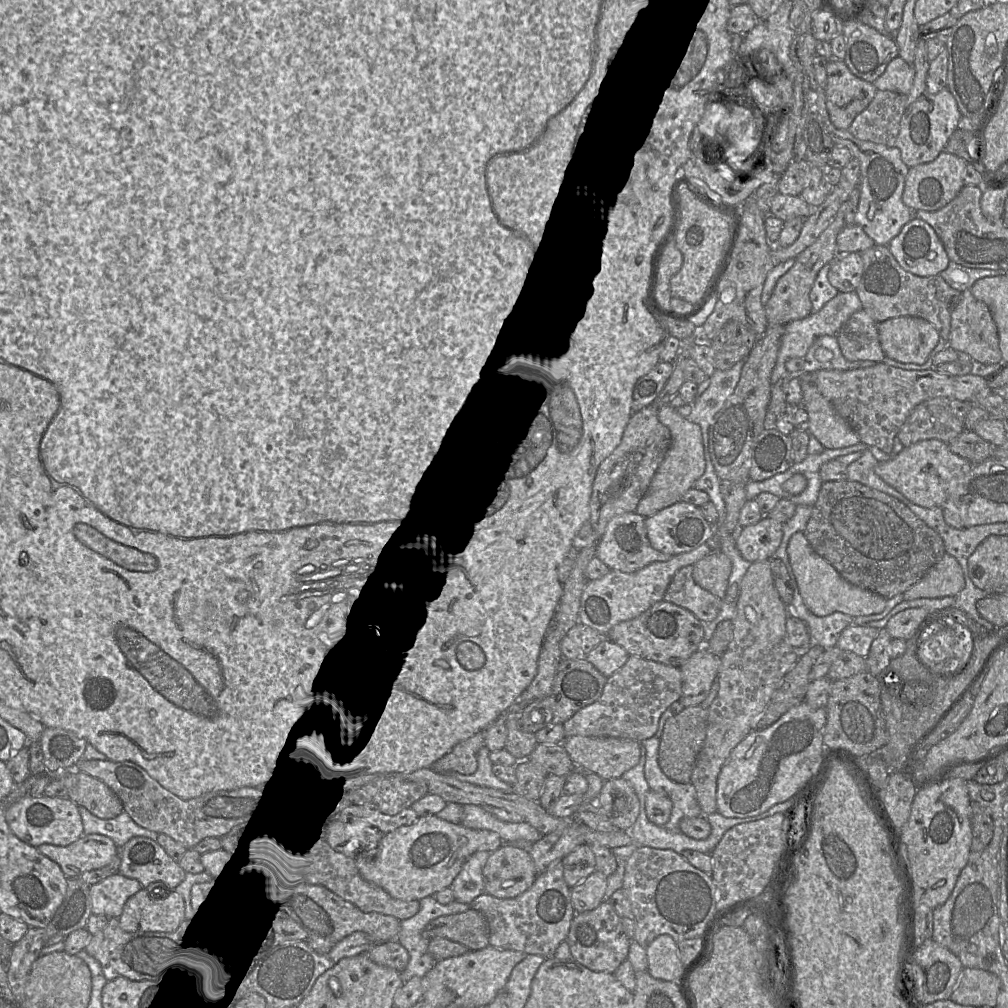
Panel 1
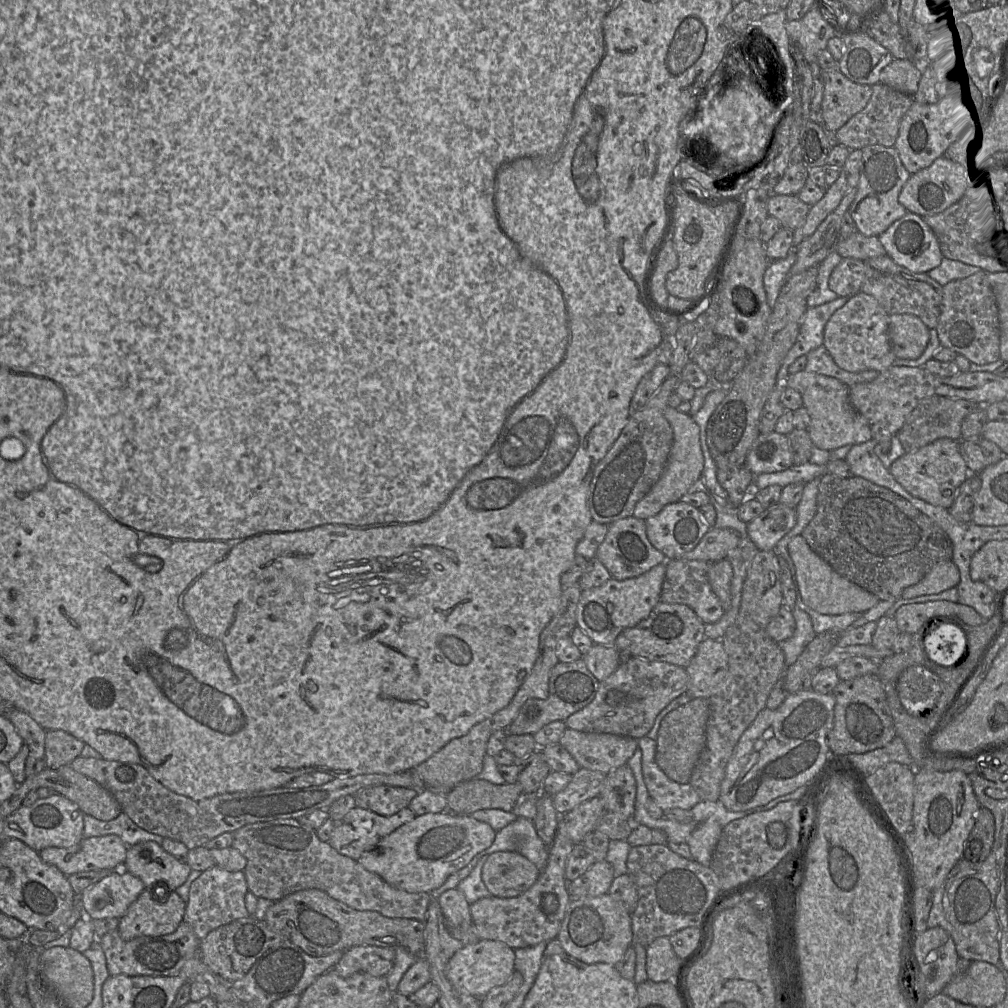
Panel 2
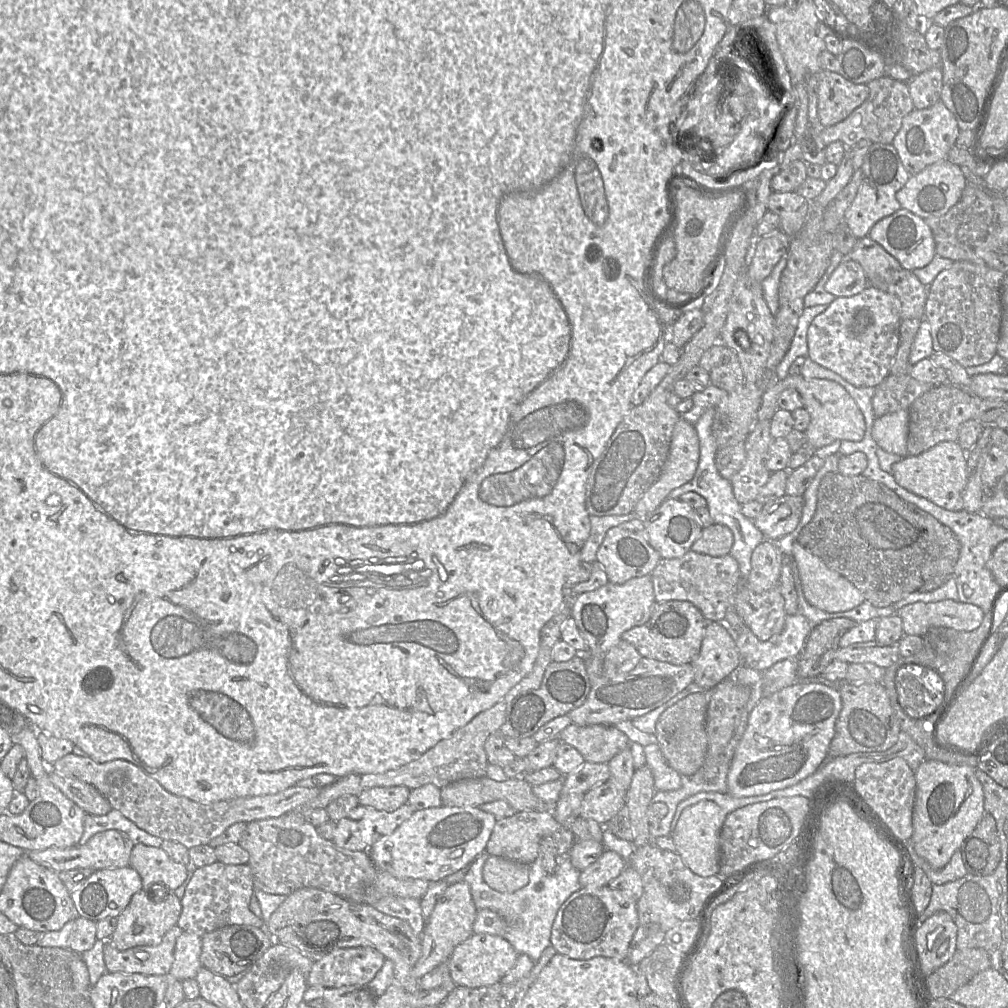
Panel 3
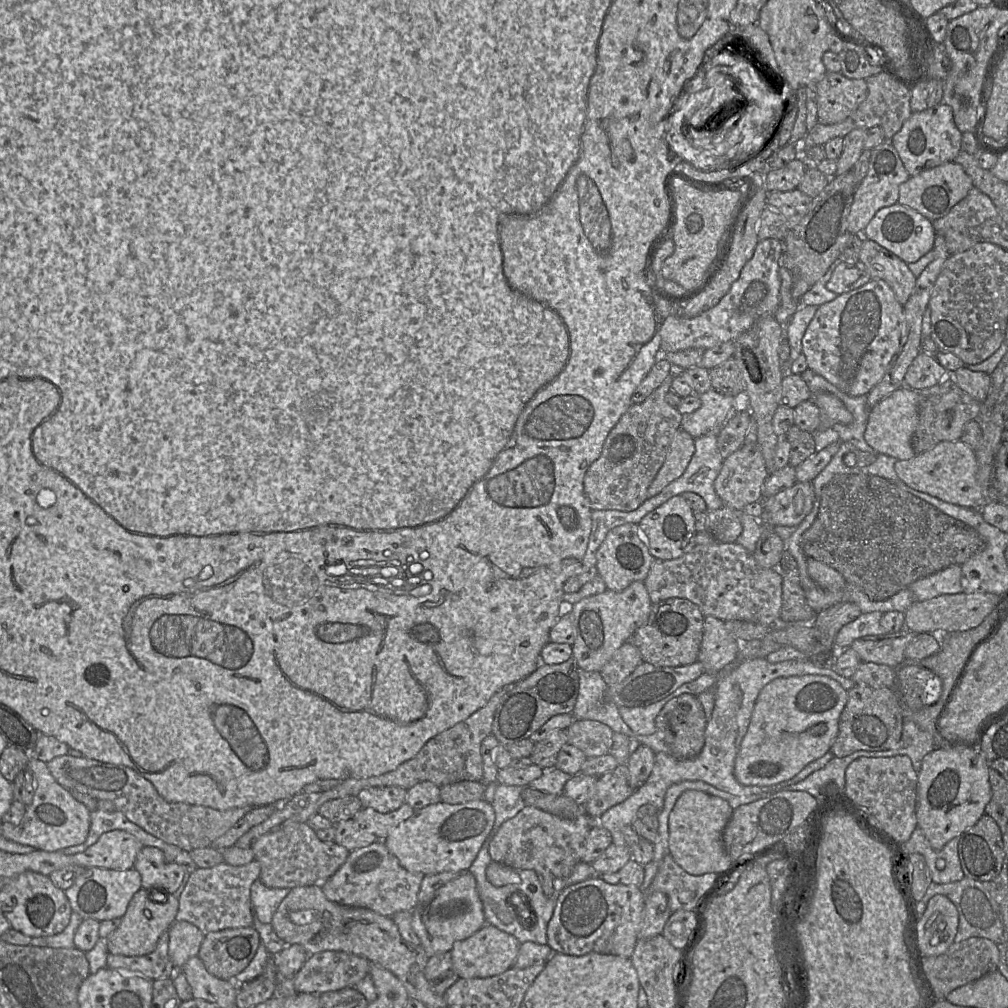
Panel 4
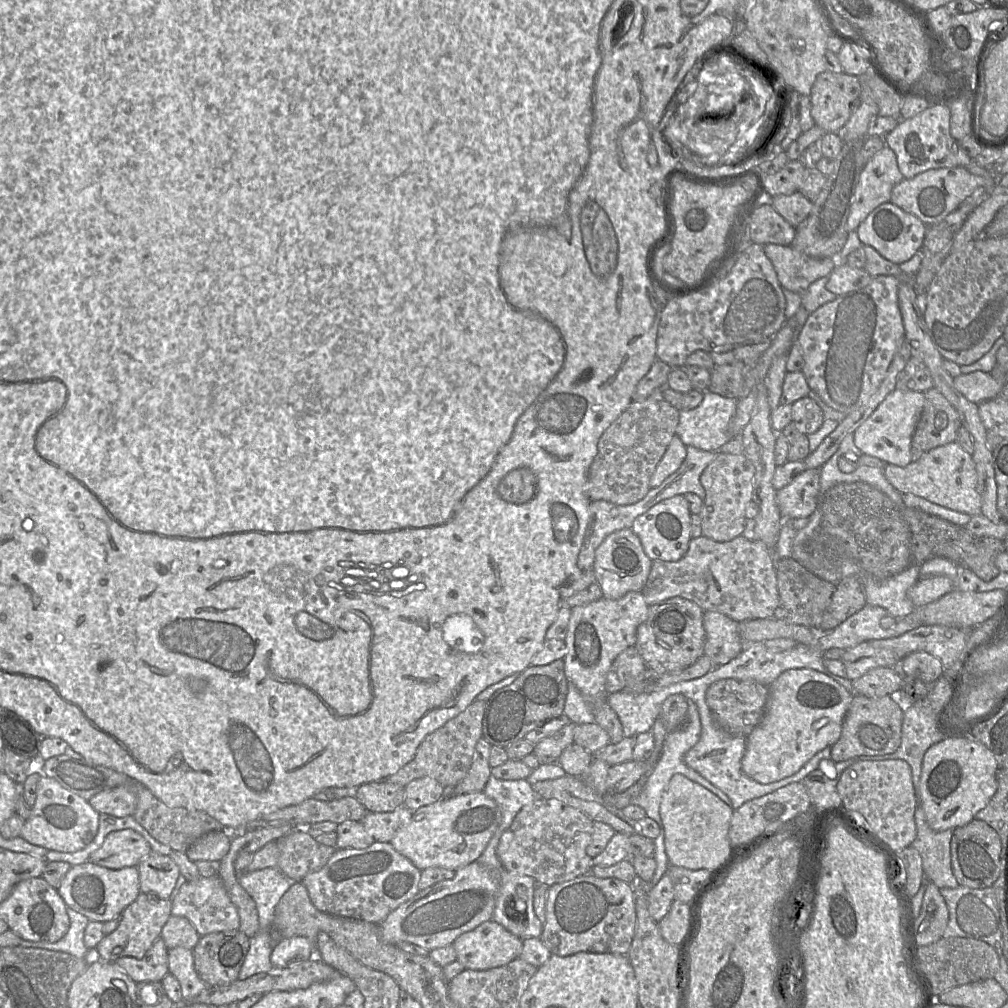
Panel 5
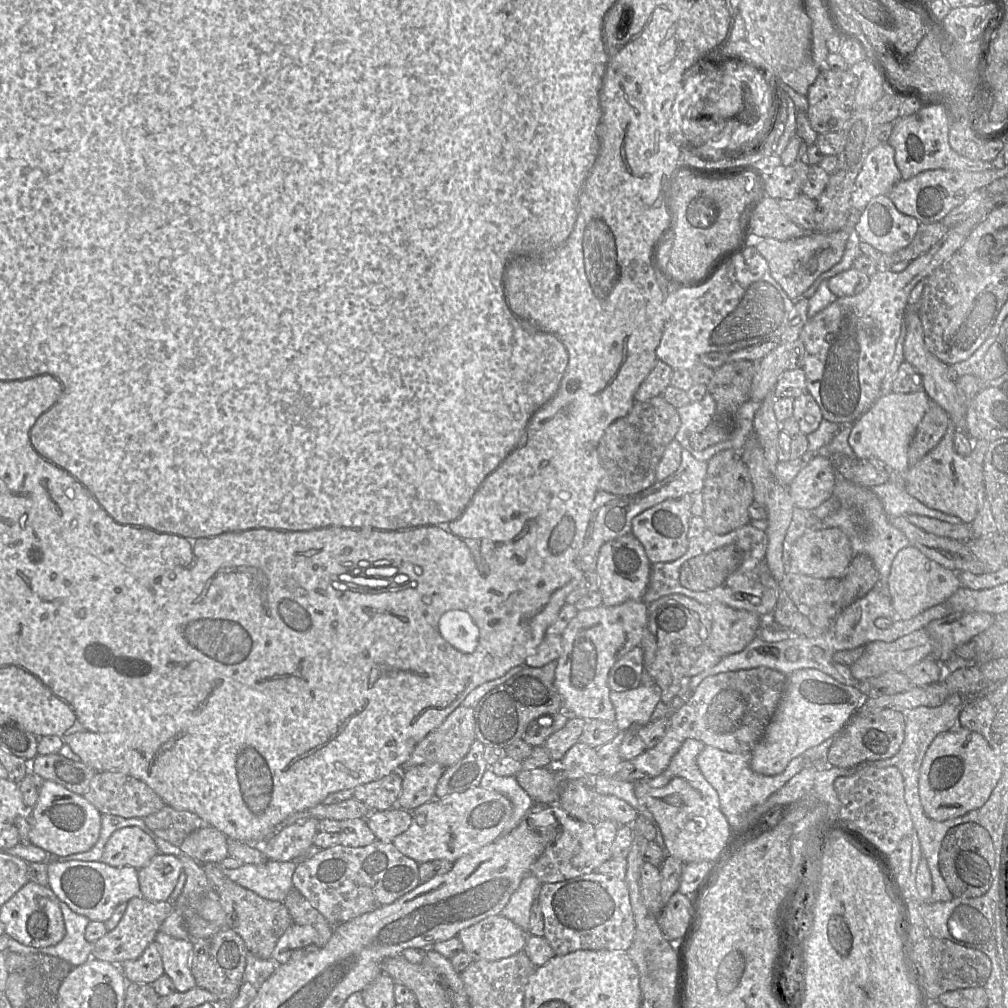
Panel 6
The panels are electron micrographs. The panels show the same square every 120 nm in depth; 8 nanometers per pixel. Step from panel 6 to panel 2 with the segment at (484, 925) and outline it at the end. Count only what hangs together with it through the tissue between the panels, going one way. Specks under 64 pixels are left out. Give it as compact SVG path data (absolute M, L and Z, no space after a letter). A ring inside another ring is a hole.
M478 940L464 945L450 958L446 976L459 992L481 999L492 988L505 984L512 977L514 963L515 952L508 945L494 940Z

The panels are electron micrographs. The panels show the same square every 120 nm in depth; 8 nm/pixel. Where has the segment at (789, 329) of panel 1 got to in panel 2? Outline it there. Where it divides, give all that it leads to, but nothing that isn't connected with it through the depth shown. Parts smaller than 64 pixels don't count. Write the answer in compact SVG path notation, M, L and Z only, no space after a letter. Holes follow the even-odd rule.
M837 297L825 304L808 307L801 322L795 344L787 353L778 373L777 384L782 384L789 376L789 366L800 356L823 345L824 328L833 313L841 308L850 297Z

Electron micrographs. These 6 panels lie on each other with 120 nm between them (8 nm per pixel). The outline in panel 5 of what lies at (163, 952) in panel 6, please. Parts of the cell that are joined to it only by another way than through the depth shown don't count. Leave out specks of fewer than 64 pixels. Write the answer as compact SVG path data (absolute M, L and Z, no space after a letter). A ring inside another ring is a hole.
M183 947L168 949L168 969L180 983L183 1003L195 1003L195 997L209 987L195 970L192 950Z

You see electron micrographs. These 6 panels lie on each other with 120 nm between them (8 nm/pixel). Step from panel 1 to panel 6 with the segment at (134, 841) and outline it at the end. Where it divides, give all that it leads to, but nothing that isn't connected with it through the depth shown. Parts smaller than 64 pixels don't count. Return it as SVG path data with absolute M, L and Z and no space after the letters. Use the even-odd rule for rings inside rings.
M159 852L138 870L141 896L152 902L169 901L182 871L178 857Z

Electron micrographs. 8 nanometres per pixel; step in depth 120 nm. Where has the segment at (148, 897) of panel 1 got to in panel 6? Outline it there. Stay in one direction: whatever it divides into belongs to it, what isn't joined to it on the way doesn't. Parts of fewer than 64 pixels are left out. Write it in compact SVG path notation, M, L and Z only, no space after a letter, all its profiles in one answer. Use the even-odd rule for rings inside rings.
M141 895L132 898L128 901L118 925L93 943L91 958L116 965L120 965L124 961L138 959L147 946L154 941L162 923L173 910L174 903L170 901L152 902Z

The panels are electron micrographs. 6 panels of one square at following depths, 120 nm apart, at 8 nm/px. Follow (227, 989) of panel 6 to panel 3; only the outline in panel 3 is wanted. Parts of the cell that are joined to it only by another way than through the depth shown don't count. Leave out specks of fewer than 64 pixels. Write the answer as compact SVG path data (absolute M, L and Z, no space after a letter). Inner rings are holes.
M230 925L205 934L202 939L202 967L223 977L232 977L248 971L273 945L274 938L250 925Z

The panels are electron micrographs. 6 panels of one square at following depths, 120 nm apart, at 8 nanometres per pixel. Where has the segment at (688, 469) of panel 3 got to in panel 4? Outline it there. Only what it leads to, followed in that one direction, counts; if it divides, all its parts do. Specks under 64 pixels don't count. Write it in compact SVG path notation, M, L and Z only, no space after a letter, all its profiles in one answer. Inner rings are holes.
M678 429L670 443L664 463L647 491L647 497L656 496L679 478L685 472L694 452L695 439L683 429Z

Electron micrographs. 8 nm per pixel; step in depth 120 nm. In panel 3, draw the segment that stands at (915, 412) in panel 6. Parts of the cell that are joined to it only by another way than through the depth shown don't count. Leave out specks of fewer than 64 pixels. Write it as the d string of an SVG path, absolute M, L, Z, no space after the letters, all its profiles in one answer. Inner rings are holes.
M899 410L877 417L872 427L872 437L878 447L902 457L907 454L909 411Z

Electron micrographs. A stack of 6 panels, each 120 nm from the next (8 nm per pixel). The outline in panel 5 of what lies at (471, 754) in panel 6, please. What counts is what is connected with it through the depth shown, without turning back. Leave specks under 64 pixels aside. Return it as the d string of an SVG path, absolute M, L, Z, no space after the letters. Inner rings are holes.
M481 738L476 744L472 765L466 777L453 789L446 790L447 795L482 792L491 776L489 756L492 745Z

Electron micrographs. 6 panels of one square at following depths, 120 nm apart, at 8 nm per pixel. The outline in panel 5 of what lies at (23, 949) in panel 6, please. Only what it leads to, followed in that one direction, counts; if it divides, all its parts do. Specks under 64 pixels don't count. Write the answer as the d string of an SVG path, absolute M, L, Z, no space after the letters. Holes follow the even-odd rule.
M67 907L70 926L62 939L55 943L22 941L21 946L27 948L46 949L71 954L78 958L84 958L88 948L84 944L84 933L89 919L79 912Z

